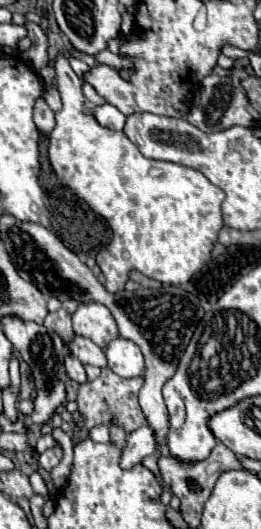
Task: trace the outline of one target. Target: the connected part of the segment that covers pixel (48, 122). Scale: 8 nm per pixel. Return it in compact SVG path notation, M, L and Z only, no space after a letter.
M37 98L35 106L33 106L33 114L35 114L35 124L39 128L39 132L49 134L55 126L55 114L53 110L47 106L45 98Z

